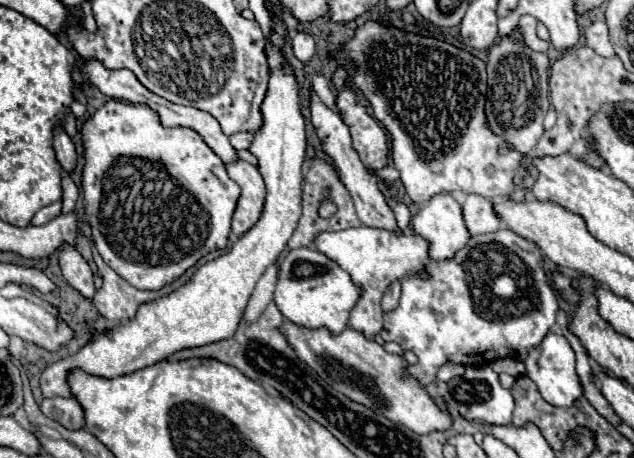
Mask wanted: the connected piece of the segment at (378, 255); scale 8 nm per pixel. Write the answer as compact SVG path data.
M369 226L347 228L339 232L321 232L315 240L315 248L335 260L345 272L349 272L353 282L363 290L357 306L351 310L349 324L357 332L363 332L363 336L367 336L369 340L373 340L383 330L381 298L389 284L395 280L401 282L407 276L427 278L427 260L431 260L429 246L431 244L419 234L395 234Z

